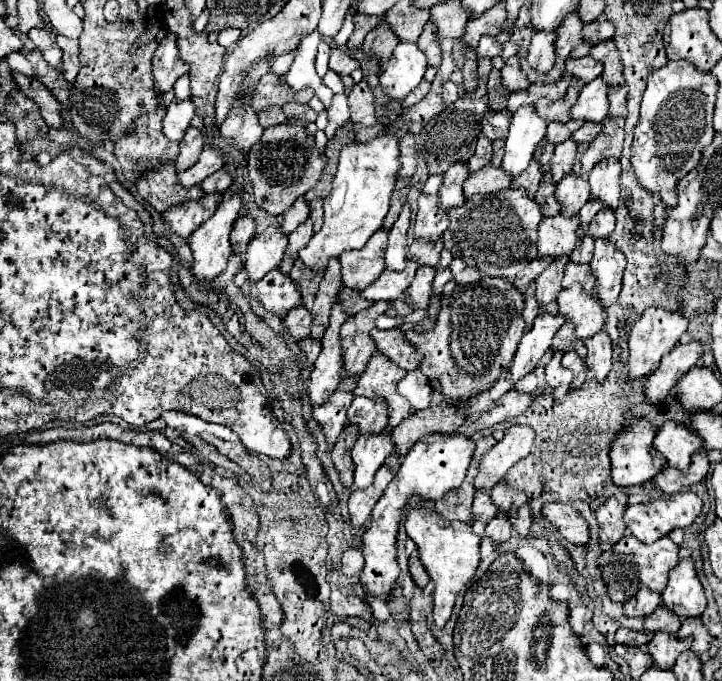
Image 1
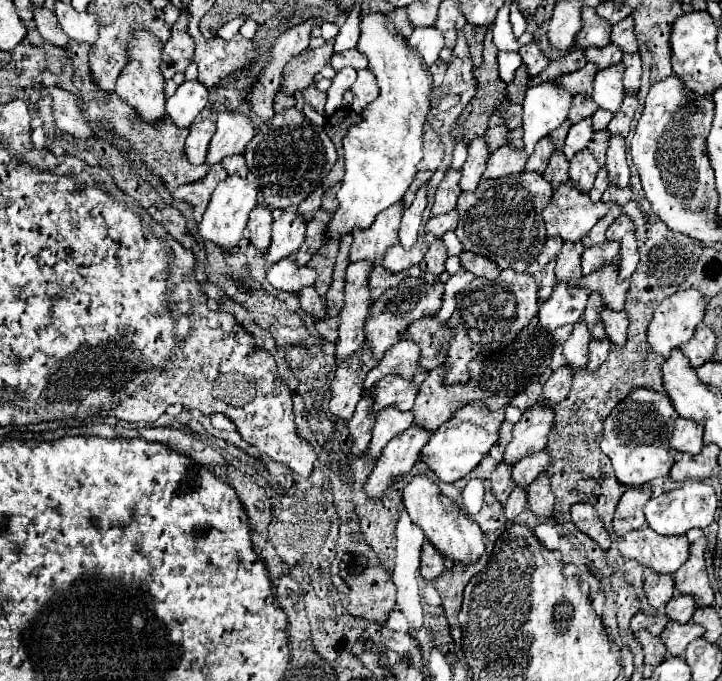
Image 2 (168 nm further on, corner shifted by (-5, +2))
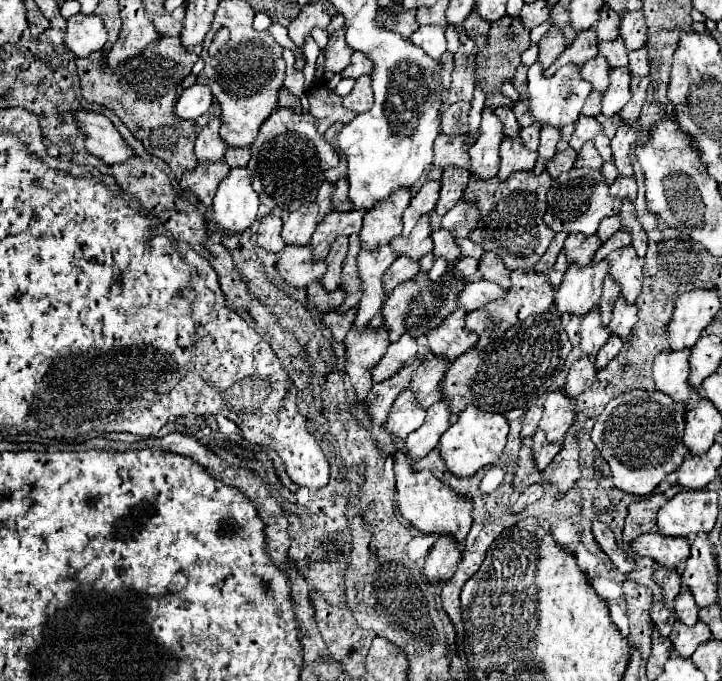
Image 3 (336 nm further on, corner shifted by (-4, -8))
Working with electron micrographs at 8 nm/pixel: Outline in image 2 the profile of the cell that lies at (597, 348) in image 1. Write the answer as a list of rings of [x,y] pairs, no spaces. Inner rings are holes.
[[[602,310],[602,324],[604,324],[604,330],[606,330],[606,338],[612,342],[612,346],[620,348],[626,342],[628,316],[624,312]]]

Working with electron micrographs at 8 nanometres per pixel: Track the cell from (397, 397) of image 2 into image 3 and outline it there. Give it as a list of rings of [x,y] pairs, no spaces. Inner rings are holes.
[[[433,358],[433,360],[425,360],[415,370],[409,386],[415,390],[417,402],[423,408],[429,408],[431,404],[435,404],[437,400],[443,398],[441,382],[443,382],[447,368],[449,368],[449,362],[445,362],[445,358]]]

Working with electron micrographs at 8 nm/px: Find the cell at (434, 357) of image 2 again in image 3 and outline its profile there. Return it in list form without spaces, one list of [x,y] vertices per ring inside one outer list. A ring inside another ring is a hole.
[[[457,308],[453,314],[449,314],[443,324],[427,334],[429,340],[429,350],[435,356],[447,356],[449,362],[465,354],[475,346],[479,336],[471,330],[465,328],[465,308]]]

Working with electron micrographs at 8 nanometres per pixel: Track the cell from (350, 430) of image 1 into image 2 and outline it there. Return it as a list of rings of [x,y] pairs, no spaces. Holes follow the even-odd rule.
[[[368,394],[360,400],[352,420],[348,422],[348,432],[350,432],[350,442],[352,442],[350,444],[352,456],[362,456],[364,450],[368,448],[374,420],[376,420],[376,412],[372,410],[372,396]]]

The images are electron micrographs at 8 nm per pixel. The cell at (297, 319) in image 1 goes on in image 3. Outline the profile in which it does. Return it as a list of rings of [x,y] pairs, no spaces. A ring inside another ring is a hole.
[[[313,282],[313,286],[307,286],[307,296],[309,296],[309,302],[319,312],[327,312],[327,310],[335,310],[341,306],[341,302],[345,300],[345,290],[337,288],[333,292],[329,292],[319,282]]]

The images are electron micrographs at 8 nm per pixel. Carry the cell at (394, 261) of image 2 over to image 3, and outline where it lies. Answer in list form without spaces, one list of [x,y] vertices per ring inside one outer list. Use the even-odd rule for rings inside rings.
[[[423,214],[417,222],[417,226],[411,230],[411,236],[397,236],[391,242],[393,250],[399,256],[411,256],[413,260],[423,258],[431,248],[433,248],[433,240],[431,240],[431,224],[429,224],[429,216]]]

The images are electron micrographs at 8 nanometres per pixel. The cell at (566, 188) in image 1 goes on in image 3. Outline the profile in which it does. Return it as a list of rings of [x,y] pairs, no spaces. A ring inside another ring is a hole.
[[[587,142],[587,144],[579,150],[579,158],[577,158],[575,166],[577,166],[577,168],[579,168],[579,166],[589,166],[589,168],[595,168],[595,170],[599,170],[599,168],[603,166],[603,158],[599,156],[597,148],[593,146],[593,142]]]

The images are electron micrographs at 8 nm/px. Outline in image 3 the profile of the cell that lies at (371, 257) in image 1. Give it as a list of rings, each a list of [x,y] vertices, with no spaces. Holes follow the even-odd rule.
[[[397,190],[393,198],[377,202],[377,206],[373,206],[373,210],[369,210],[363,218],[361,246],[373,250],[399,236],[403,228],[401,214],[409,206],[409,200],[411,200],[409,190]]]

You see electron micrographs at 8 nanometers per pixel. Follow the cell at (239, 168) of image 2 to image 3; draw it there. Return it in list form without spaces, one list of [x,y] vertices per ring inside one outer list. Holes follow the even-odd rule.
[[[227,148],[227,154],[225,154],[225,160],[231,168],[239,168],[239,166],[247,166],[251,158],[251,152],[249,148]]]

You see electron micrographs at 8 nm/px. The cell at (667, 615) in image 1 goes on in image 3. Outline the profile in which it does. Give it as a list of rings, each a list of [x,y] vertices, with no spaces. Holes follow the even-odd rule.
[[[683,586],[683,590],[679,592],[679,596],[675,598],[675,614],[681,622],[685,622],[687,626],[693,626],[699,618],[697,618],[697,604],[693,602],[693,596],[689,594],[689,588]]]

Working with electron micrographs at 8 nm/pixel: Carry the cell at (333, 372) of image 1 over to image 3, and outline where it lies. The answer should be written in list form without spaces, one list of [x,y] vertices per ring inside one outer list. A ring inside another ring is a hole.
[[[389,244],[377,246],[377,250],[361,250],[357,258],[361,286],[363,286],[363,298],[359,302],[359,312],[355,318],[355,326],[367,326],[369,320],[377,314],[377,310],[383,304],[385,292],[383,292],[383,276],[387,268],[397,260],[397,254],[393,254],[393,248]]]

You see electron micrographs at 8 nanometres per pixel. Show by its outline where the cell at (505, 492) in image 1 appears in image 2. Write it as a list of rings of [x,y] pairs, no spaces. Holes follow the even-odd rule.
[[[544,450],[536,452],[536,454],[528,454],[520,462],[514,464],[512,480],[518,488],[526,490],[536,480],[536,476],[544,472],[546,466],[548,466],[548,454]]]

